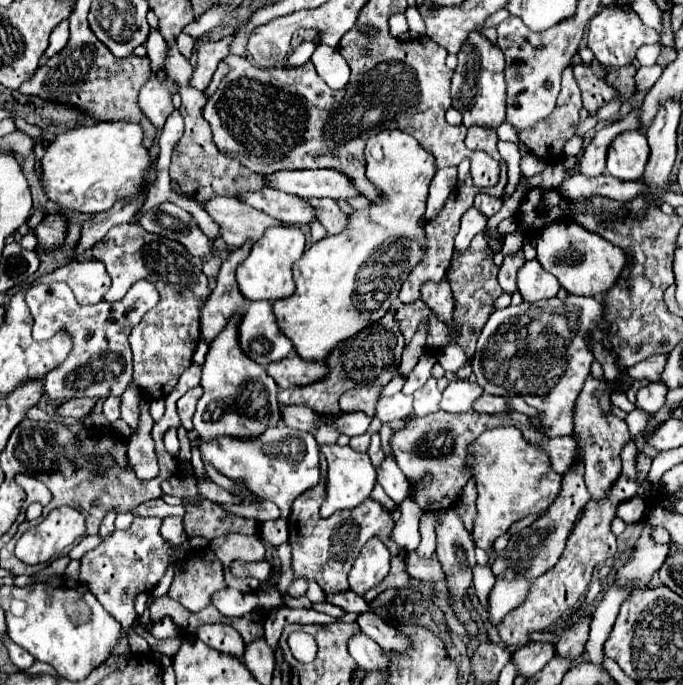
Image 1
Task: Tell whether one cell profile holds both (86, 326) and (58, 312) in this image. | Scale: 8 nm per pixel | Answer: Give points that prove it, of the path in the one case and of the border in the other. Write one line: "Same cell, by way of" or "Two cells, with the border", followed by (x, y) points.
Same cell, by way of (73, 319)

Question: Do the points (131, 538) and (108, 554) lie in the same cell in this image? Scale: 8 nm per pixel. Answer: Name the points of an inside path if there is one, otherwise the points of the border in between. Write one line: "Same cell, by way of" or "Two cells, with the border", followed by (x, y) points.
Same cell, by way of (121, 547)

